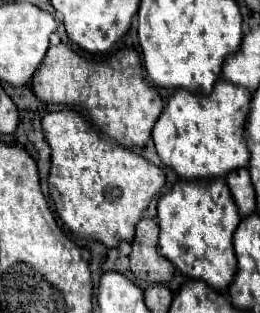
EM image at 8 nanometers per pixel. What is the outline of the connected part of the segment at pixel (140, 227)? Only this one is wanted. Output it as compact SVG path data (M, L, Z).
M141 218L137 224L133 250L131 250L131 272L135 278L145 282L167 284L175 272L175 266L159 256L157 252L159 224L153 218Z

